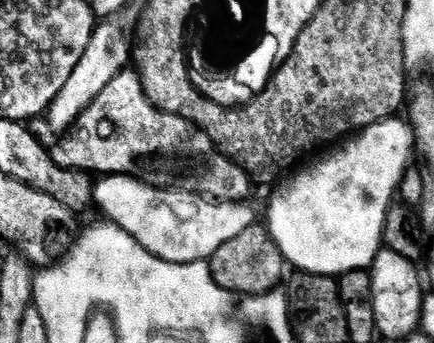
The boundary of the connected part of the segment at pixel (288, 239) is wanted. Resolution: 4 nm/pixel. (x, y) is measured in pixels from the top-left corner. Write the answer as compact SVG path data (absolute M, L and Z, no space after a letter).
M399 116L386 118L384 122L366 126L335 148L340 150L333 151L328 158L312 166L304 165L300 174L292 173L288 182L276 188L271 207L267 210L265 225L281 248L283 257L294 269L296 266L304 270L307 276L342 276L351 270L374 267L375 258L385 246L387 223L392 217L391 205L395 198L397 202L397 195L408 177L407 169L411 161L417 158L415 128L410 121L403 119L402 122L401 119Z

